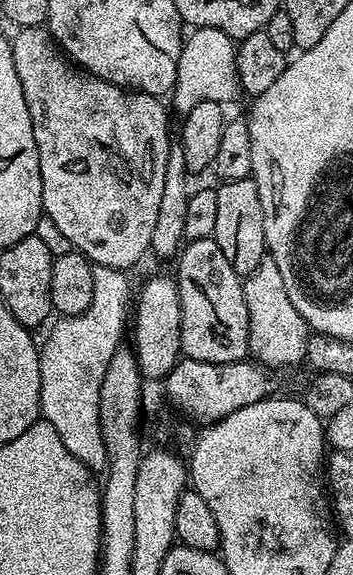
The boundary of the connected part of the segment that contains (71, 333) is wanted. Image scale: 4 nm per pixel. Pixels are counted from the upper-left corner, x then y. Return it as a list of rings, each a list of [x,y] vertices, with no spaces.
[[[93,265],[92,271],[94,300],[90,300],[90,308],[78,316],[61,317],[39,347],[40,412],[43,421],[54,424],[62,436],[62,444],[66,444],[67,450],[78,456],[88,470],[104,472],[108,462],[99,420],[99,393],[111,357],[122,346],[120,337],[126,334],[124,320],[127,316],[129,319],[134,290],[128,284],[129,275],[125,271],[97,265]]]

